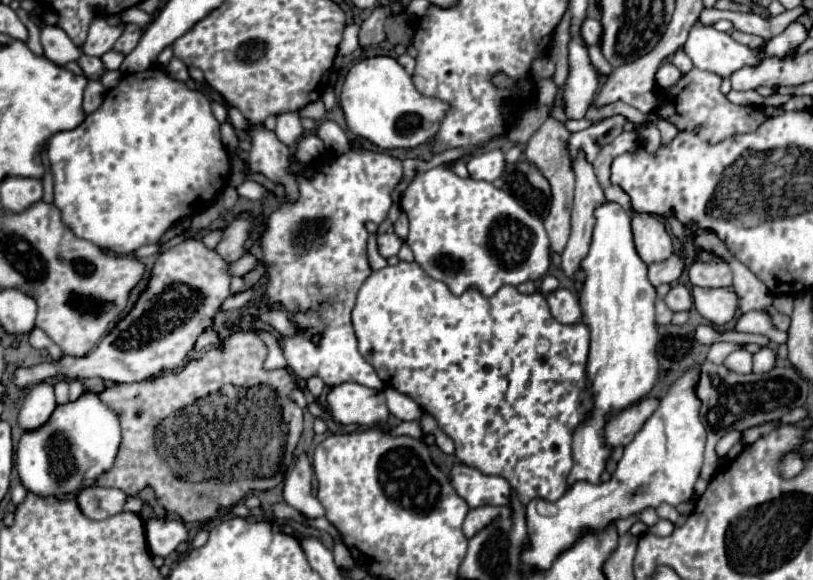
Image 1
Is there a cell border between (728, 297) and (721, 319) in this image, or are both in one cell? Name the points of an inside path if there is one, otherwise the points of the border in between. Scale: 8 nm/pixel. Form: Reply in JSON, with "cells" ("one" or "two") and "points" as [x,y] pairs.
{"cells":"one","points":[[722,308]]}

